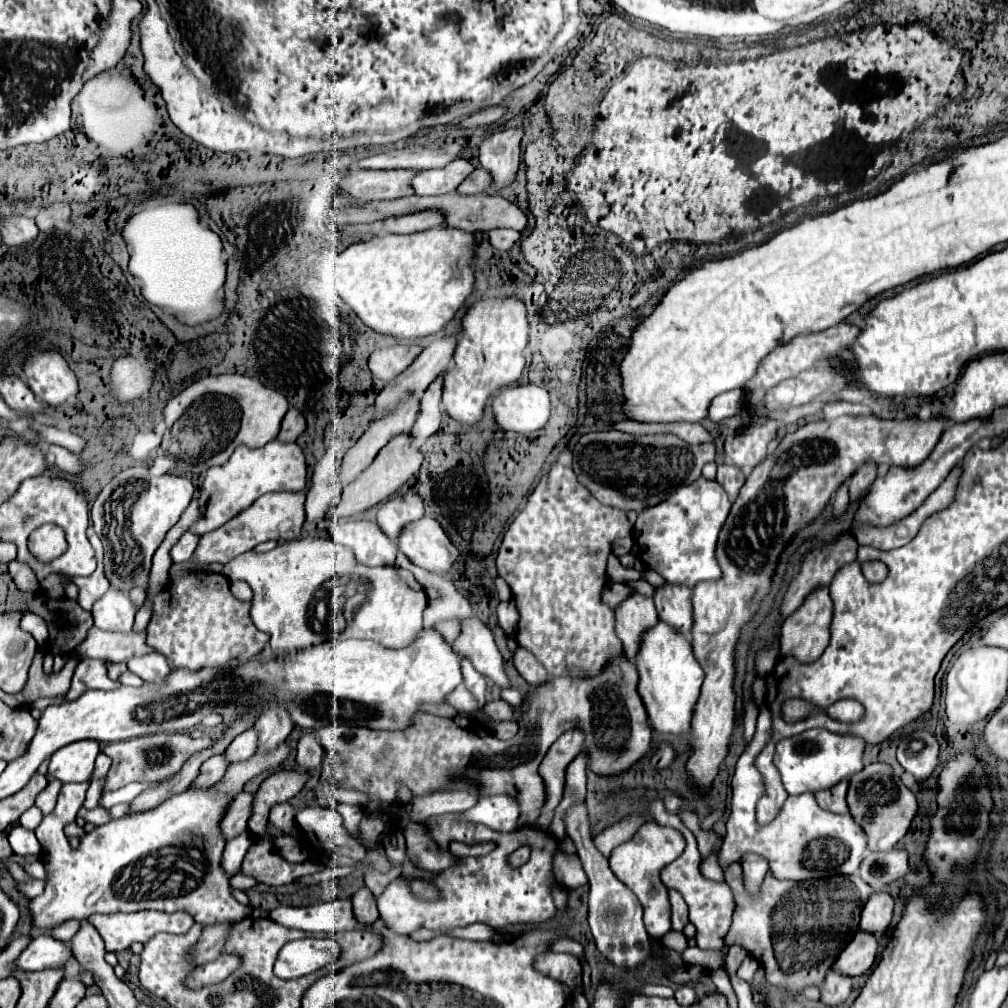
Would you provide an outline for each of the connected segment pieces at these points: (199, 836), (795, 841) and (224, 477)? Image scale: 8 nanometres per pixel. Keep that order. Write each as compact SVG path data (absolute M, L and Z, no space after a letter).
M87 783L63 785L53 813L45 815L43 825L35 829L49 873L45 893L31 899L33 923L37 927L53 929L67 919L87 919L93 913L143 909L185 911L201 925L241 921L251 915L251 907L233 899L229 875L221 867L227 841L219 823L233 801L231 795L213 787L189 787L155 809L131 813L95 827L81 839L77 849L71 849L63 827L75 821L75 811L81 809L85 791Z
M761 705L759 719L757 719L757 731L753 739L749 741L747 749L737 761L737 769L733 775L733 801L731 801L731 817L729 817L729 831L725 833L721 853L719 853L719 865L721 869L731 867L733 863L739 863L739 859L745 853L761 855L769 861L771 875L779 881L807 881L807 879L821 879L827 877L827 873L841 873L851 875L857 871L863 859L863 851L867 845L865 833L859 829L859 825L853 821L851 815L837 815L831 811L825 811L817 805L813 793L803 793L795 797L787 797L783 811L779 817L759 827L755 821L755 805L763 795L763 775L759 773L755 759L765 749L765 745L771 741L773 721L771 711L767 705Z
M271 441L269 445L259 449L239 445L225 465L207 471L203 479L203 491L199 495L199 517L189 527L189 531L195 535L205 535L209 531L219 529L229 519L237 517L243 509L251 507L253 501L257 501L261 495L273 491L303 491L305 485L307 469L303 451L297 443Z

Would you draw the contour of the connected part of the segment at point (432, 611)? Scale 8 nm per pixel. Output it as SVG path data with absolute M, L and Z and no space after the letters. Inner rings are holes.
M403 553L397 555L397 563L403 569L409 569L421 585L435 585L441 593L439 599L429 601L427 609L425 609L425 627L433 627L435 623L443 621L443 619L473 619L477 617L475 611L471 609L469 601L455 589L455 585L451 581L447 581L445 577L437 577L437 573L425 573L421 571L417 565L413 565Z

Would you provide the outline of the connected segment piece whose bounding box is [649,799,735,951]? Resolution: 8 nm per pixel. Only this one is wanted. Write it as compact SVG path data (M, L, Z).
M655 799L649 803L649 809L655 817L655 821L659 825L669 825L669 827L675 827L677 831L683 833L685 841L687 841L687 847L681 855L681 859L677 859L675 863L670 863L664 867L660 873L660 878L669 889L675 889L683 895L683 899L689 899L691 901L691 907L689 907L689 921L697 927L697 947L703 949L703 951L719 951L725 947L723 943L723 937L727 935L729 927L731 927L731 915L733 915L733 909L735 909L735 901L733 901L733 893L729 889L729 885L725 883L715 883L705 879L701 873L699 873L699 849L697 849L697 839L695 835L683 825L683 821L679 817L673 817L671 813L665 813L665 807L663 807L663 801L661 799Z

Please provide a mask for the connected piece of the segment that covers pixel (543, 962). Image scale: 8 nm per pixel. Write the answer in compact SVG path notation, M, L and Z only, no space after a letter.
M545 953L537 959L537 969L553 975L557 981L567 983L572 991L581 993L582 966L573 955L567 953Z

